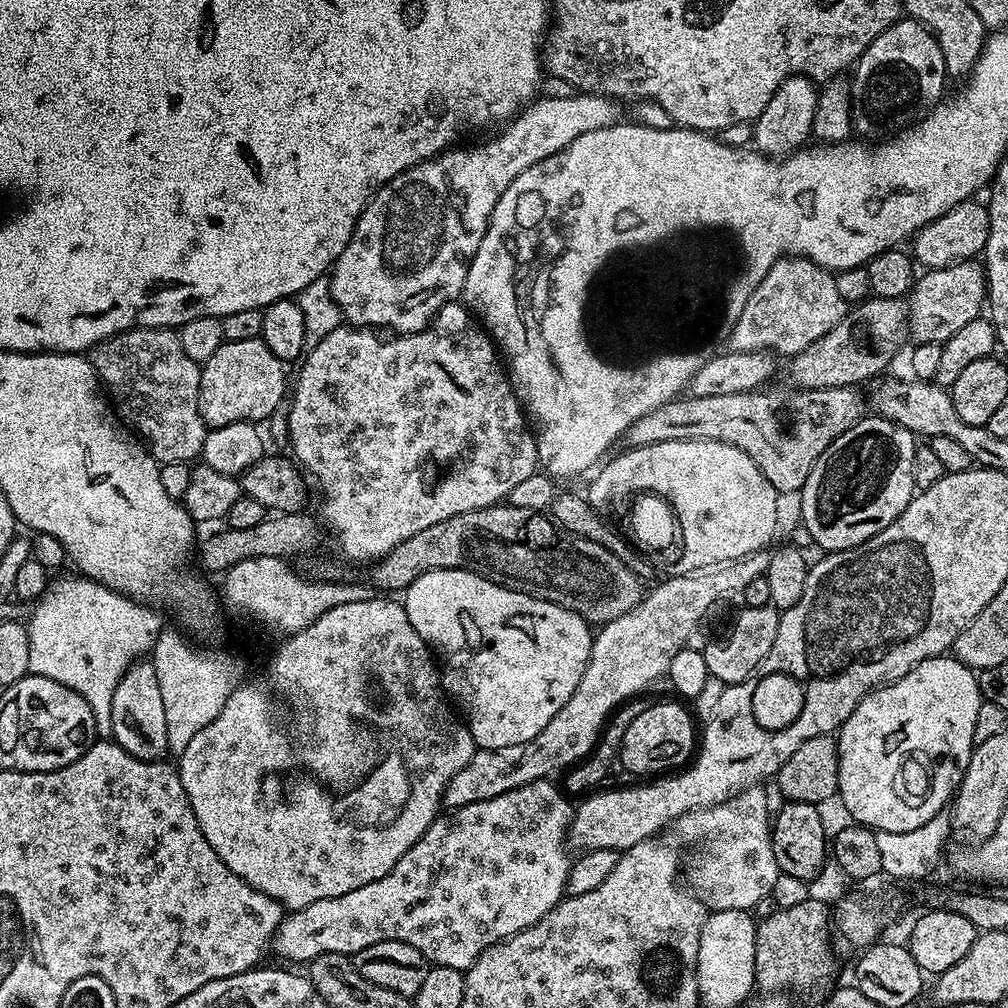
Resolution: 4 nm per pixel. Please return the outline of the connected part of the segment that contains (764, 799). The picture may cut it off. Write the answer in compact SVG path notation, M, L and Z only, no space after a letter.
M748 788L724 804L687 812L675 821L674 828L692 847L692 853L686 856L687 887L709 909L718 912L755 909L755 904L771 897L774 882L782 874L774 858L768 796L762 789Z

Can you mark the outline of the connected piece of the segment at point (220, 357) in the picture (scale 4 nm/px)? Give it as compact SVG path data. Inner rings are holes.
M261 339L247 340L246 342L225 340L224 344L218 346L218 350L214 350L214 354L200 369L198 410L202 414L205 425L209 429L214 429L230 426L234 422L265 420L279 404L285 403L284 368L286 368L285 361L277 358Z

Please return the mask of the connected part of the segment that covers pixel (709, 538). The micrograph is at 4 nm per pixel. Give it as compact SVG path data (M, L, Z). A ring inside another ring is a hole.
M675 440L628 448L621 456L614 456L595 473L597 476L586 490L587 500L599 510L610 498L624 496L624 492L632 492L632 488L656 488L656 492L664 492L664 496L668 496L668 500L680 508L680 520L684 520L684 540L688 540L688 552L684 552L687 572L719 566L729 560L740 560L751 552L769 547L767 544L776 532L778 493L774 486L770 486L762 470L758 470L758 466L742 450L713 440Z

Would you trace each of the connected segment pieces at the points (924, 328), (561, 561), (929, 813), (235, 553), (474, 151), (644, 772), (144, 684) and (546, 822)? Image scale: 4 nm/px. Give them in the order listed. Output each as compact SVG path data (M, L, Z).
M961 260L944 268L933 268L925 271L913 283L912 290L906 297L907 331L916 344L943 344L958 334L966 322L977 319L985 304L986 277L979 263Z
M501 502L491 508L479 508L473 512L463 512L454 518L446 518L446 522L426 526L422 534L406 538L406 542L394 546L390 554L386 554L371 565L371 583L384 591L381 593L400 594L411 586L414 578L430 570L465 568L467 572L477 572L495 584L501 584L515 592L530 594L539 600L554 602L566 610L574 610L574 614L587 620L589 625L603 626L614 618L622 618L622 614L634 610L634 606L640 604L646 592L646 588L640 585L639 578L623 564L622 560L619 555L604 549L590 538L566 531L547 515Z
M945 654L935 656L910 670L902 678L898 678L893 684L883 684L880 688L862 698L858 706L846 718L846 722L841 724L836 736L838 746L838 800L844 803L844 808L849 812L851 819L857 824L864 825L876 832L901 832L902 830L915 830L922 826L922 822L930 822L934 814L938 814L955 797L956 789L960 787L966 766L972 757L974 747L974 722L978 718L978 706L982 702L980 694L980 682L977 673L968 668L961 660L956 659L955 655Z
M297 511L274 514L249 529L222 528L222 531L199 543L196 559L198 558L204 569L217 574L229 570L247 558L278 557L290 560L290 557L312 549L318 542L318 524L306 513Z
M541 95L507 121L493 140L476 144L473 148L456 146L445 150L431 160L407 168L376 190L362 210L354 234L350 242L346 242L346 250L342 250L330 269L332 297L340 308L341 317L349 325L391 330L396 334L421 332L440 313L443 304L461 299L468 263L486 234L498 198L506 194L510 182L514 182L522 170L530 170L530 166L570 146L574 138L590 134L590 130L606 130L625 119L625 107L610 96L568 95L572 96Z
M649 703L645 706L642 714L626 726L626 734L622 734L620 768L636 776L644 776L640 778L656 778L687 765L693 759L698 744L697 729L696 732L692 729L694 716L687 710L680 704Z
M141 658L122 674L114 689L114 706L110 706L111 739L122 750L139 760L164 760L169 755L166 738L166 710L162 707L162 690L158 690L158 674L151 659Z
M551 779L535 780L518 790L498 794L498 798L474 802L470 806L462 806L447 814L437 816L435 822L426 830L426 834L422 834L422 838L418 838L418 842L414 842L414 846L410 846L410 850L406 850L406 854L398 858L394 870L390 870L388 876L383 876L378 882L370 882L370 886L358 886L358 890L350 890L350 894L342 894L338 898L322 898L322 902L310 902L310 906L285 915L283 922L278 926L276 935L272 937L271 951L273 953L276 951L284 960L307 962L318 958L318 954L327 952L355 954L358 950L366 950L366 946L374 946L374 942L397 940L414 946L433 965L441 964L466 970L487 948L499 944L502 940L509 940L514 934L534 926L534 922L550 914L550 910L554 910L554 906L565 899L564 887L570 867L569 845L566 841L570 836L574 808L573 805L568 805L569 797L557 785L556 789L552 783Z

